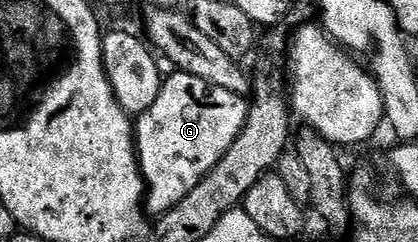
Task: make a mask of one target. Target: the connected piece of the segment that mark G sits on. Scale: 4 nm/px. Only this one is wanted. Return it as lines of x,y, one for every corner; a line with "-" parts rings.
172,72
163,79
158,100
150,104
145,114
139,115
134,122
136,136
136,159
140,162
140,171
146,187
146,210
149,215
159,216
170,212
186,196
186,192
194,192
194,184
198,184
230,152
230,144
238,140
242,128
246,124
249,103
245,95
226,92
226,88
218,88
206,80
198,80
198,76
183,72

